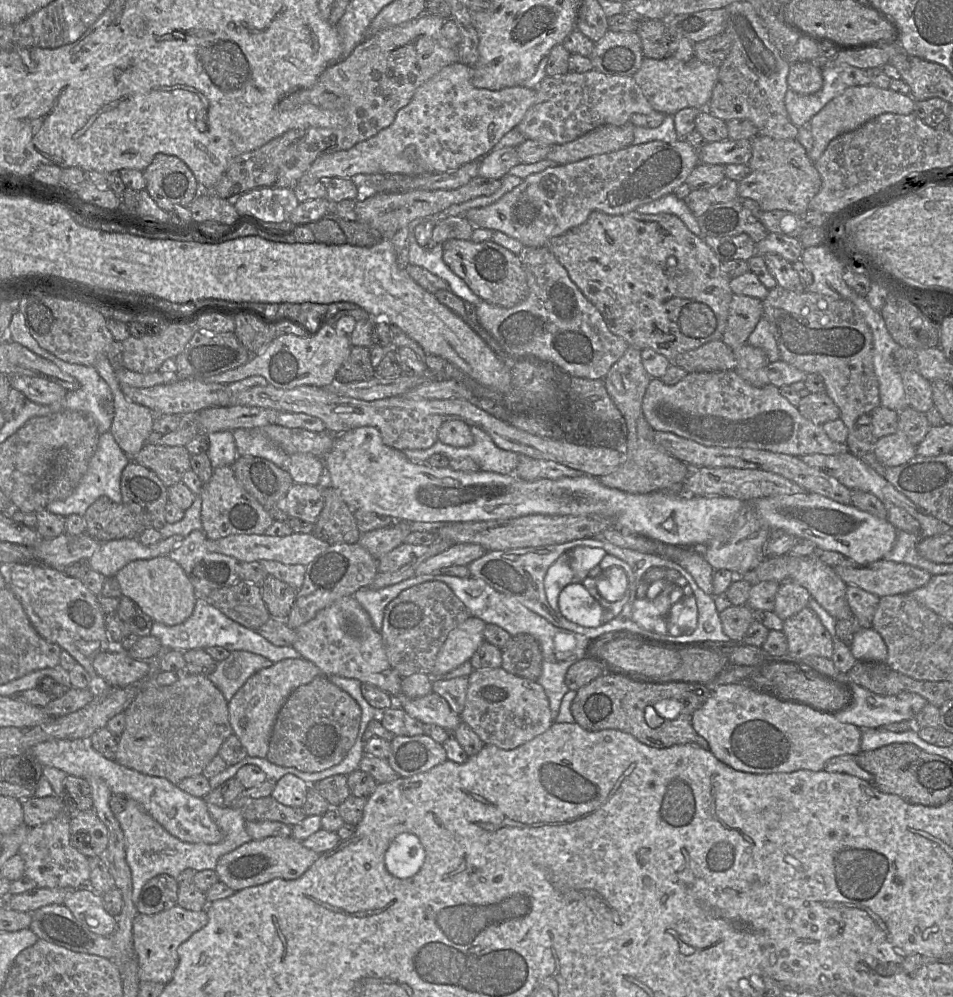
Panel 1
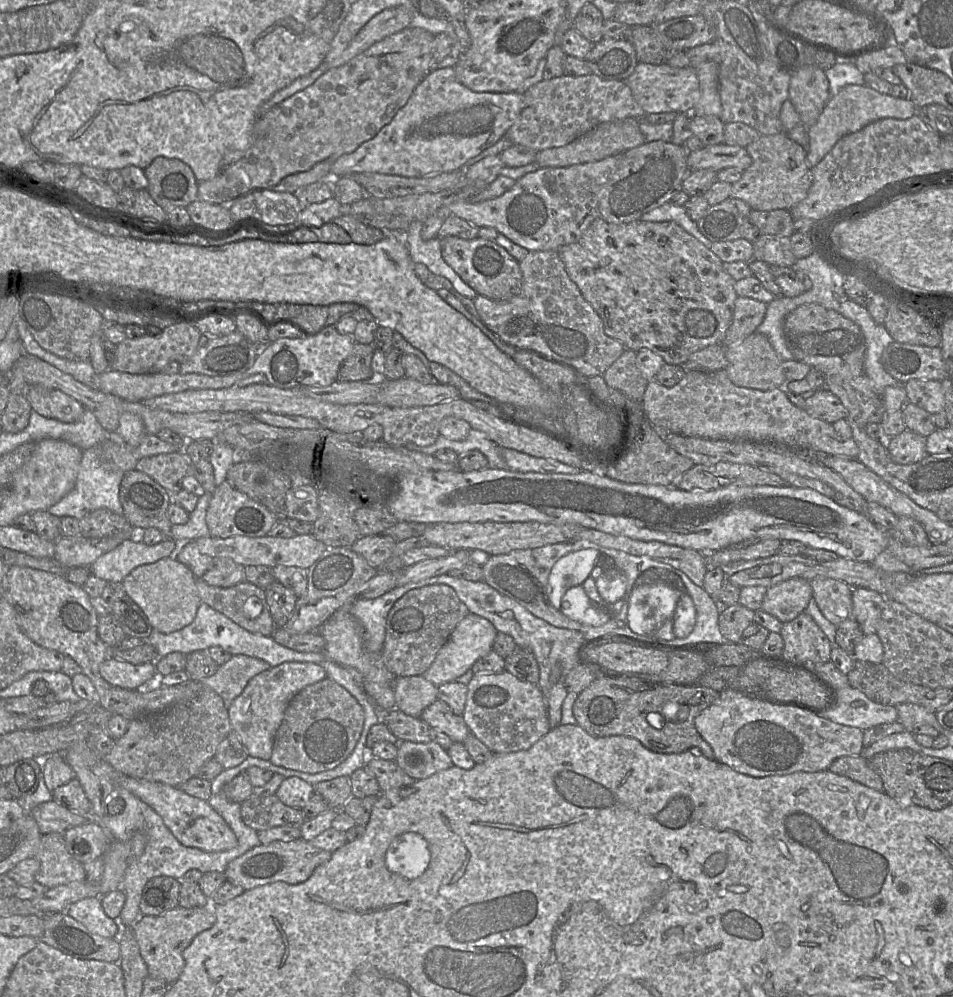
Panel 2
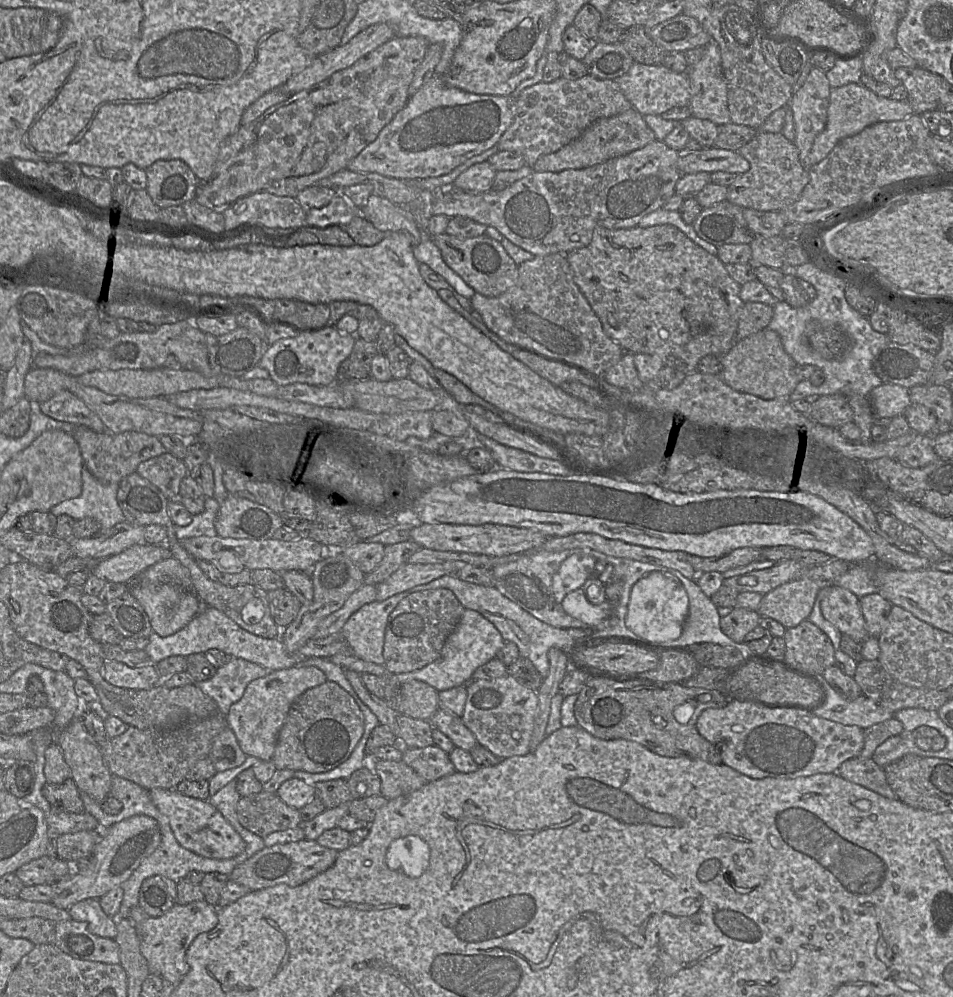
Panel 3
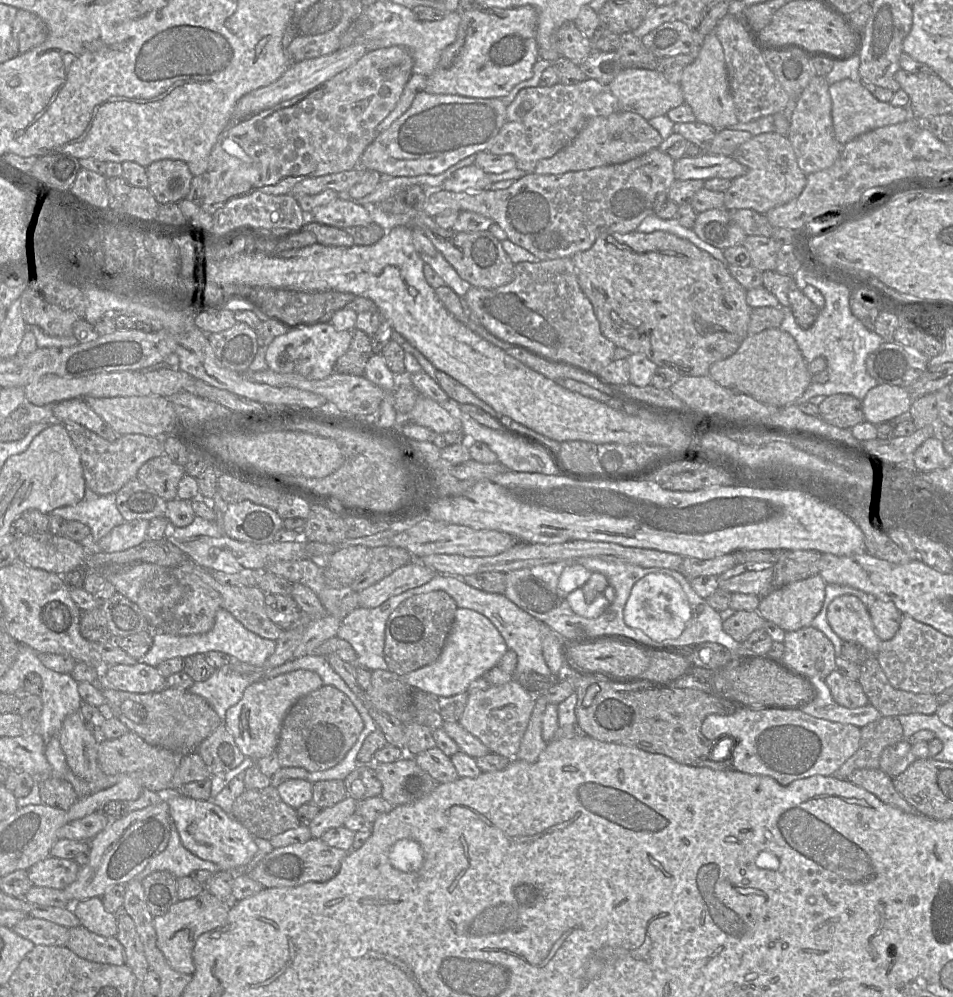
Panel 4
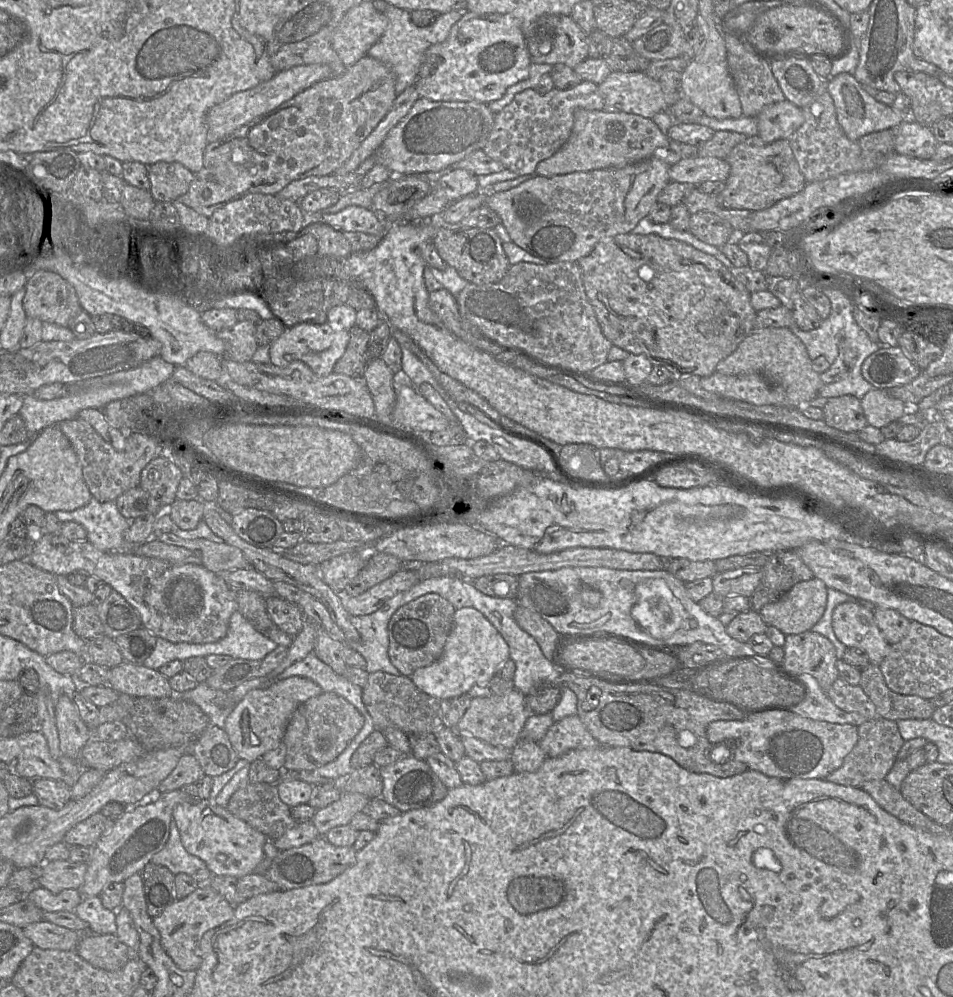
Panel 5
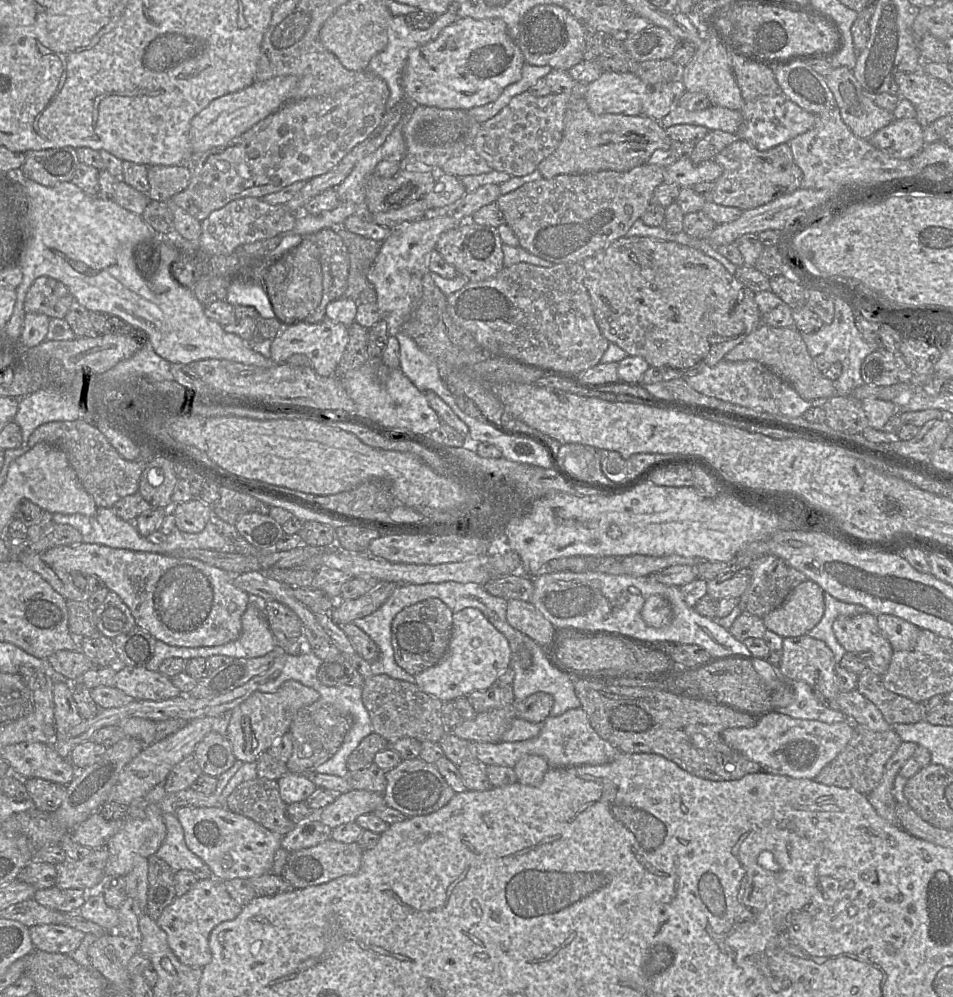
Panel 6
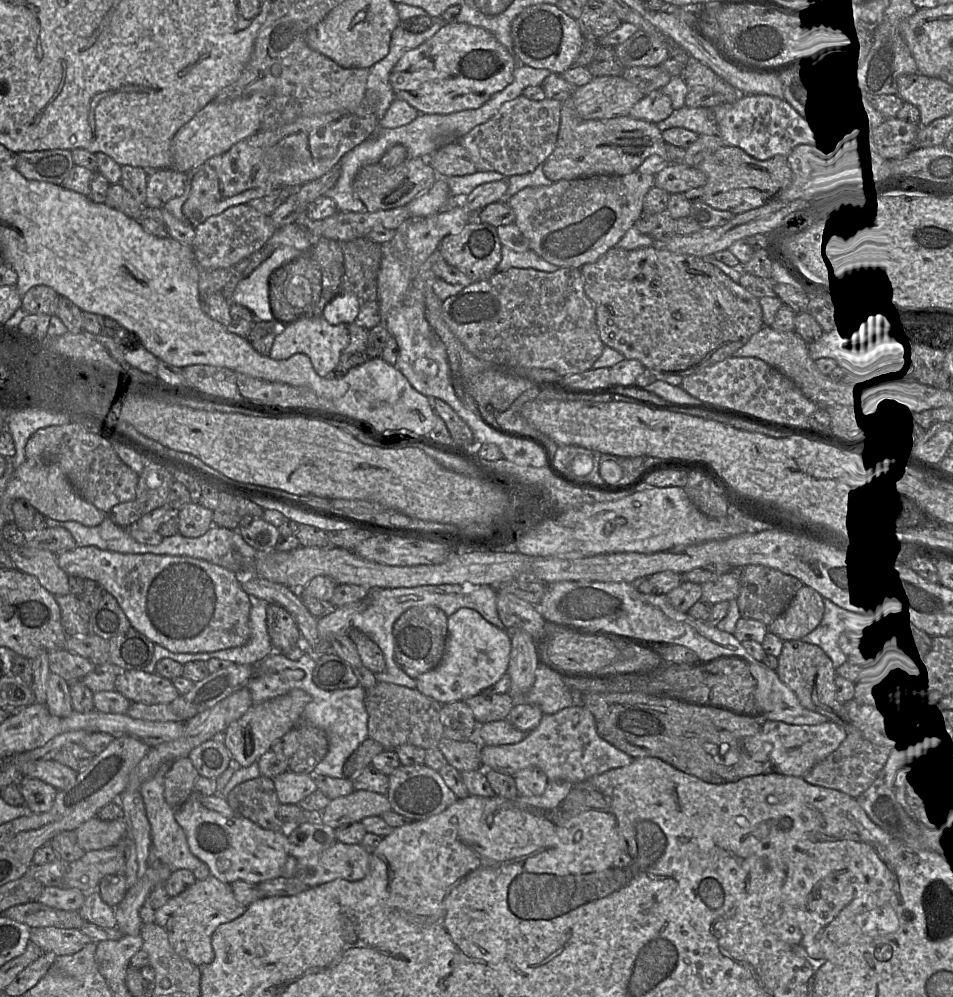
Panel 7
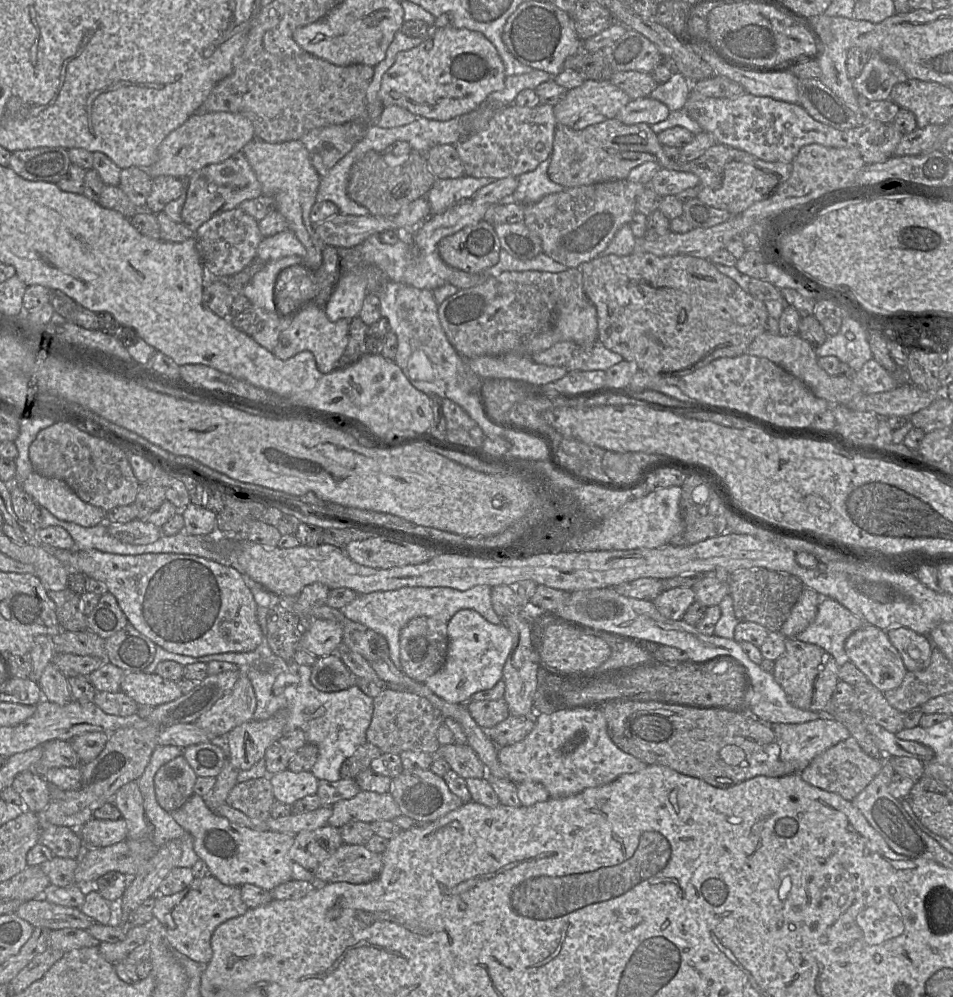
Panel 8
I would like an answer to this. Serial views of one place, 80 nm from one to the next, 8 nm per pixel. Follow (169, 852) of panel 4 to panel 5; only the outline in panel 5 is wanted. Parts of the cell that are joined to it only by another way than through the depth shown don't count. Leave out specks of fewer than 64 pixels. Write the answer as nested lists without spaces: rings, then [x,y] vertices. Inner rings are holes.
[[[170,823],[170,836],[165,847],[155,854],[151,860],[156,865],[167,867],[174,875],[186,873],[191,875],[196,870],[207,868],[206,863],[195,855],[190,854],[183,846],[177,823]]]

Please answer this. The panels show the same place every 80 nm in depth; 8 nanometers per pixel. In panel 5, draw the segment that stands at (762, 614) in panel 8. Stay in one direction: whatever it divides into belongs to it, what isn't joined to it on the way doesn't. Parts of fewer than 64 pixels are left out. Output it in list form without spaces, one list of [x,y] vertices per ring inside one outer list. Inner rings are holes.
[[[795,551],[769,553],[769,559],[762,568],[760,584],[749,598],[751,610],[755,612],[779,600],[797,583],[814,577]]]

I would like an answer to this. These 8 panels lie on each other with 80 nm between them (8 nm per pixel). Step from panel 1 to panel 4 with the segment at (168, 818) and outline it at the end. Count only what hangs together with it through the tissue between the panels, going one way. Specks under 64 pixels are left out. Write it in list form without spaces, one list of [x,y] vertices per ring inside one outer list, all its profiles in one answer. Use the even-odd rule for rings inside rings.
[[[169,789],[169,790],[162,790],[158,793],[165,793],[165,799],[168,802],[169,810],[171,818],[173,819],[174,823],[177,826],[181,841],[186,849],[192,852],[194,855],[198,856],[201,859],[211,861],[220,867],[220,871],[230,871],[233,869],[237,869],[251,861],[251,859],[255,856],[258,851],[257,844],[255,843],[255,836],[253,836],[250,831],[244,827],[240,822],[238,822],[231,814],[226,813],[220,806],[216,805],[212,801],[206,800],[196,800],[190,797],[186,797],[179,793],[178,789]]]

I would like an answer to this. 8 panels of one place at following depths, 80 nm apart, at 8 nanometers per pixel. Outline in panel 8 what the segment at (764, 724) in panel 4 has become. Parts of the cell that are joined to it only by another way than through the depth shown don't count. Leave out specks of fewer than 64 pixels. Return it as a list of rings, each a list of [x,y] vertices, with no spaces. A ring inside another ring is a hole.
[[[831,717],[801,724],[772,724],[772,729],[780,747],[780,759],[795,763],[797,773],[815,757],[851,736],[845,726]]]

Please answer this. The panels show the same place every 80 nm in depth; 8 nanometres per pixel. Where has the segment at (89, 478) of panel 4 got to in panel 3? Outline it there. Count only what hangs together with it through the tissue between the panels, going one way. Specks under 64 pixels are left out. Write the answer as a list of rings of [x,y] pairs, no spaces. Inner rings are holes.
[[[75,426],[71,434],[79,445],[83,466],[103,484],[120,483],[124,477],[135,472],[141,462],[167,453],[157,436],[142,432],[126,431],[112,434],[106,431],[97,433],[86,426]]]

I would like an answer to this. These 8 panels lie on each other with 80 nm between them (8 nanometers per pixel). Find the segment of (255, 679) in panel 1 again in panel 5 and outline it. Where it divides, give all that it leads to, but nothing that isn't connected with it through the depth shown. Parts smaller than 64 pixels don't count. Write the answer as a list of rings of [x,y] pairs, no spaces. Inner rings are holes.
[[[299,676],[280,680],[265,689],[250,690],[229,714],[224,726],[239,758],[252,763],[276,748],[283,740],[287,724],[295,709],[322,692],[318,684]]]

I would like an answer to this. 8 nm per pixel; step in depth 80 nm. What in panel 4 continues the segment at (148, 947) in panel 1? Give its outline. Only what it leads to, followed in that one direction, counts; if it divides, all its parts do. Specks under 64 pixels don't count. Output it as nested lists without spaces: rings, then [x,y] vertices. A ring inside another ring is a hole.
[[[204,890],[194,898],[179,900],[166,914],[154,917],[153,925],[157,934],[157,946],[175,971],[187,975],[195,972],[192,953],[196,941],[203,933],[223,926],[227,921],[230,908]]]

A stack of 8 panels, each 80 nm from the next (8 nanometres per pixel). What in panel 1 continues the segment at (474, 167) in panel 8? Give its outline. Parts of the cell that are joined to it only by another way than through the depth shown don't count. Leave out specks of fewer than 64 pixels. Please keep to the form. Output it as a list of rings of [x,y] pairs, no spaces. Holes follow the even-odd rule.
[[[594,69],[585,73],[567,72],[566,74],[561,76],[546,76],[535,88],[535,90],[536,90],[536,97],[533,104],[527,110],[522,121],[515,128],[517,128],[519,132],[526,139],[537,140],[549,145],[559,145],[573,141],[583,136],[584,134],[588,133],[589,131],[602,125],[609,124],[614,126],[622,126],[625,125],[629,121],[630,117],[634,114],[648,115],[654,111],[651,104],[643,94],[641,88],[639,87],[639,85],[636,83],[636,81],[632,76],[607,76]]]

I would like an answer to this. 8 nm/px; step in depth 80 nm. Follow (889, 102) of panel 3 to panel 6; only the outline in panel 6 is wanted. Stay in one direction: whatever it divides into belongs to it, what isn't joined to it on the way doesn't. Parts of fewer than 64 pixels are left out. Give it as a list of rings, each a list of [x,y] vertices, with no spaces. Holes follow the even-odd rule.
[[[846,66],[832,68],[825,81],[834,95],[843,122],[857,137],[869,139],[894,120],[893,112],[877,106],[863,93],[852,70]]]

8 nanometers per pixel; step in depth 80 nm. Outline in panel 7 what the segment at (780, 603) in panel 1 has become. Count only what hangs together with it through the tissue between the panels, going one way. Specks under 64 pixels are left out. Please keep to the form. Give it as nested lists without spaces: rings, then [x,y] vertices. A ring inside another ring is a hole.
[[[803,585],[786,610],[769,626],[783,641],[801,640],[821,623],[824,598],[813,588]]]

